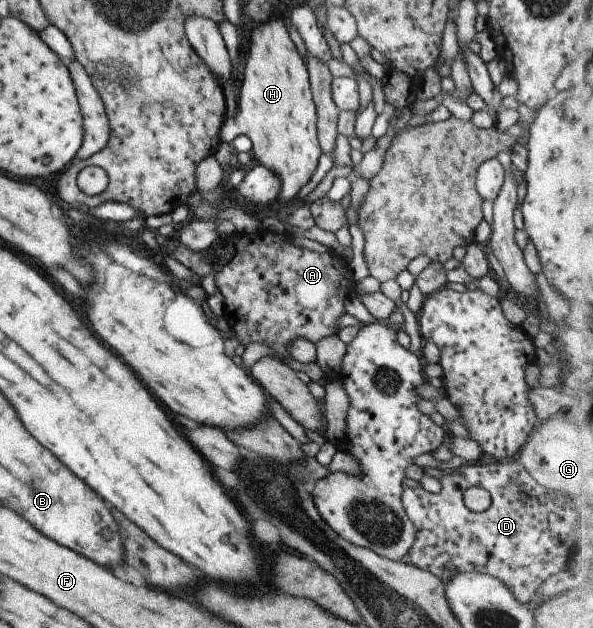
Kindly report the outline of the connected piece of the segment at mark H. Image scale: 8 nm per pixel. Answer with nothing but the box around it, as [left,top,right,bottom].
[220,19,323,202]

